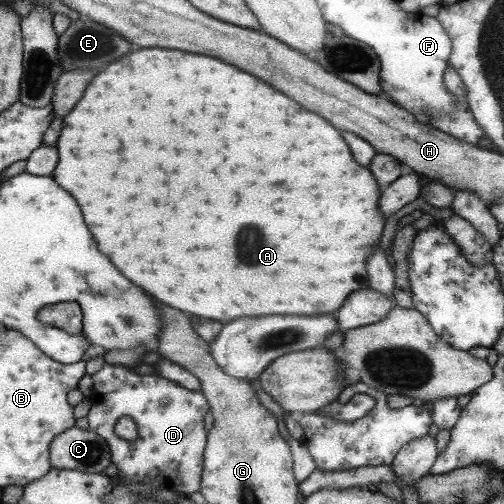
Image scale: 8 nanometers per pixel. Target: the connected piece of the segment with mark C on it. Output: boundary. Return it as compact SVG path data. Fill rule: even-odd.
M74 426L51 443L51 465L57 469L104 474L113 462L107 440L89 429Z

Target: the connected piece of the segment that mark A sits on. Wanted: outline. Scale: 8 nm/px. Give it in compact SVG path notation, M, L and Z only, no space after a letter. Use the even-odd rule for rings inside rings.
M146 48L122 56L110 64L110 68L100 72L86 88L84 98L64 118L62 136L56 146L60 162L54 170L54 178L64 186L64 190L72 190L72 194L80 198L88 226L96 226L94 234L96 242L100 242L100 250L104 250L104 254L108 254L108 258L112 258L112 262L116 262L116 266L120 266L136 286L144 286L148 294L168 306L220 322L262 314L328 314L344 304L350 290L360 290L368 282L366 258L378 246L384 230L384 216L378 210L379 181L374 180L371 170L362 168L352 158L350 148L330 122L314 112L306 112L298 102L230 64L210 56L160 48Z

